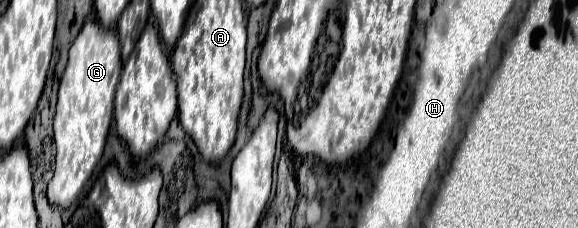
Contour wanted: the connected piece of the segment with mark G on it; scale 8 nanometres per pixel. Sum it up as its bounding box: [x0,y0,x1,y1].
[47,21,121,209]

